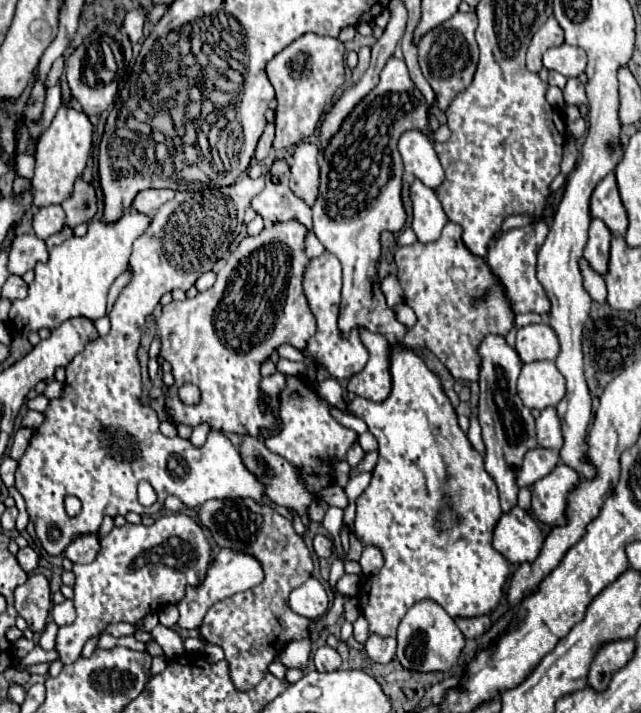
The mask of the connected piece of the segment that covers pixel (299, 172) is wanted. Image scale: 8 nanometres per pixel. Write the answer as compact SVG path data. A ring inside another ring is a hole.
M303 141L303 143L297 143L293 157L289 159L289 167L291 167L289 187L307 205L313 205L319 189L317 157L319 157L319 147Z

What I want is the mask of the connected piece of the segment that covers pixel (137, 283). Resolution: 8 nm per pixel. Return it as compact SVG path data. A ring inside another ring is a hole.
M245 175L245 177L241 177L237 183L233 183L233 185L229 185L229 187L221 187L221 189L213 189L213 191L211 191L211 189L203 189L203 191L175 193L175 197L173 197L171 201L163 203L163 207L159 207L159 211L151 217L151 227L147 227L147 231L145 231L139 239L135 239L135 243L133 243L133 253L131 253L133 279L131 279L129 285L123 287L123 291L119 293L117 301L115 301L115 305L113 305L113 309L111 309L111 313L109 313L111 331L109 331L105 337L99 337L97 341L89 343L89 345L87 345L79 355L75 355L75 359L67 365L67 381L65 381L65 387L63 387L63 395L61 395L59 399L53 399L51 405L47 407L47 411L45 411L47 419L43 421L41 427L37 427L37 433L31 437L31 443L29 443L25 455L19 459L19 467L17 467L17 473L15 473L15 487L17 487L19 493L23 495L25 505L27 505L27 513L29 513L29 519L33 521L35 531L37 531L37 537L39 537L43 549L45 549L49 555L61 555L61 553L65 551L65 547L71 543L71 539L73 539L75 535L79 535L79 533L95 533L95 531L99 529L99 525L101 525L101 521L103 521L105 515L115 517L115 515L127 515L127 513L131 513L131 511L133 511L133 513L139 513L139 515L149 515L149 517L157 515L157 513L161 511L163 501L165 501L167 495L177 495L177 497L183 501L183 505L187 505L187 507L201 507L201 505L203 505L205 501L209 501L209 499L245 499L245 497L255 499L255 503L267 503L267 495L265 495L267 485L265 485L255 473L247 471L247 467L245 467L245 463L243 463L243 459L241 459L241 455L239 455L239 449L235 449L233 443L231 443L223 433L211 431L211 435L207 435L207 443L205 443L201 449L195 449L195 447L193 447L189 441L185 441L185 439L179 439L179 437L169 439L169 437L163 437L163 435L161 435L161 431L159 431L159 419L157 419L155 411L153 411L149 405L143 405L143 403L141 403L141 367L139 367L139 361L137 361L137 347L139 347L141 329L143 329L143 325L145 325L145 319L153 313L153 309L155 309L155 305L159 303L159 299L161 299L165 293L171 293L171 291L177 289L177 287L183 289L183 291L187 291L189 287L195 285L195 281L197 281L199 275L203 275L205 271L211 271L211 269L213 269L215 261L221 259L221 257L225 255L225 251L229 249L229 245L231 245L231 243L235 241L235 237L239 235L241 225L243 225L243 215L245 215L245 209L247 209L249 203L251 203L251 199L253 199L253 197L255 197L255 195L257 195L264 187L265 175L258 179L251 179L251 177ZM143 479L149 481L151 487L153 487L155 493L157 493L157 501L153 503L153 507L143 507L143 505L137 501L137 485L139 485L139 481L143 481ZM69 495L75 495L77 499L81 499L81 505L83 505L83 507L81 507L81 513L79 513L77 517L73 517L73 519L69 519L69 515L67 515L67 511L65 511L65 497L69 497ZM49 529L57 529L57 531L59 531L59 537L57 537L57 539L49 539L49 537L47 537L47 531L49 531Z

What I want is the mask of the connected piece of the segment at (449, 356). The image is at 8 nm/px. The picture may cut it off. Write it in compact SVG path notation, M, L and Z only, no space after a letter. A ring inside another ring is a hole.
M447 223L443 227L441 237L435 243L419 243L399 247L395 251L397 263L397 277L405 291L405 303L415 311L417 325L407 331L403 343L415 349L429 349L453 375L453 379L477 381L479 377L479 355L477 345L487 333L507 335L513 327L513 313L505 299L505 289L501 287L499 279L491 273L489 265L469 253L469 249L461 241L461 227L457 223Z

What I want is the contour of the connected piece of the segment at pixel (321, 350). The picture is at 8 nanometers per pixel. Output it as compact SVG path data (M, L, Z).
M323 253L317 259L311 259L309 269L305 273L305 293L311 305L311 311L317 319L317 333L309 339L307 351L313 361L325 367L335 379L349 379L359 373L367 363L367 349L359 341L359 331L353 329L347 339L339 335L337 315L339 315L339 299L341 299L341 263L335 255Z

